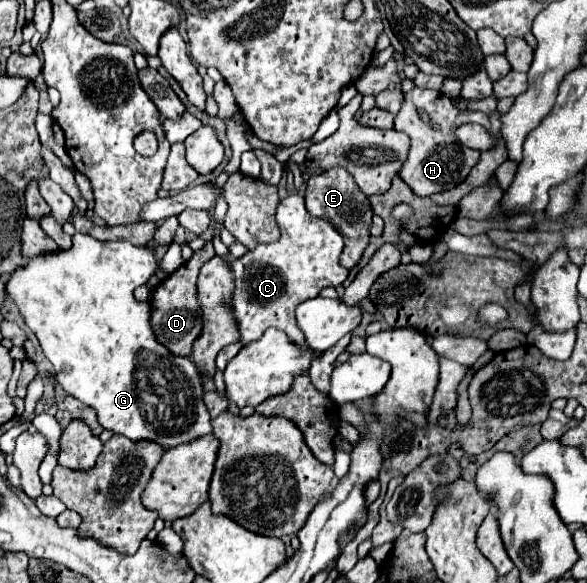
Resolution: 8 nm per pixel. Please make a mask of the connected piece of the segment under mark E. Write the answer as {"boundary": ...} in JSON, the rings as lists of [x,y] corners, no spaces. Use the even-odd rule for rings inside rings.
{"boundary":[[[329,169],[319,175],[313,175],[307,181],[305,203],[307,203],[307,211],[313,217],[321,217],[329,221],[343,235],[345,249],[341,253],[341,265],[345,265],[347,269],[353,269],[359,263],[363,249],[367,247],[367,241],[369,241],[373,211],[367,201],[367,195],[361,193],[361,189],[357,189],[355,181],[349,177],[349,173],[345,173],[345,169]]]}

